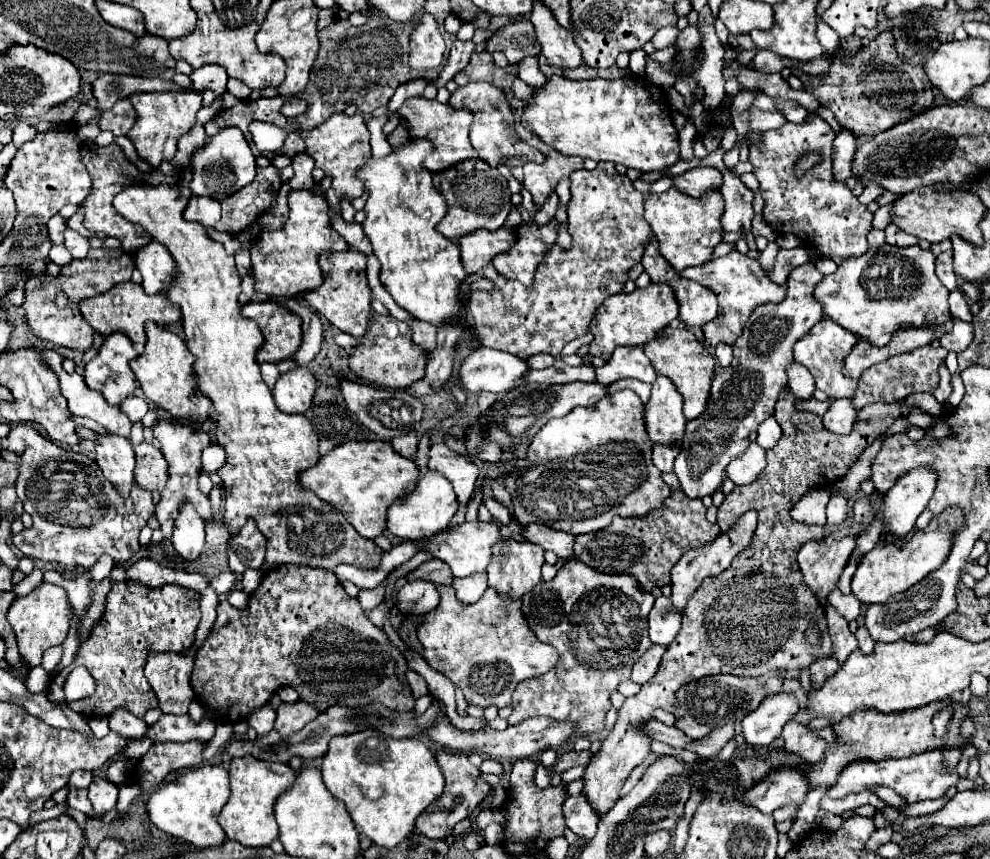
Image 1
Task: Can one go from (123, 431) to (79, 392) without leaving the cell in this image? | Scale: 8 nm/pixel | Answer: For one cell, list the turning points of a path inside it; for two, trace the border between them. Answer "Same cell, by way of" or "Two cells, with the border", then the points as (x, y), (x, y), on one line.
Same cell, by way of (125, 427)

